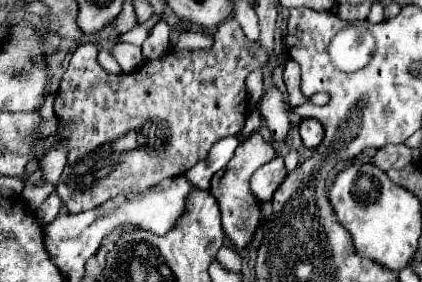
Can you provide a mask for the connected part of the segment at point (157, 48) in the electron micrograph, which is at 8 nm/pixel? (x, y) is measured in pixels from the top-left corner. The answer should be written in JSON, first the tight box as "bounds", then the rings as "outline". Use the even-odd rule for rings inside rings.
{"bounds":[142,19,170,61],"outline":[[[162,19],[154,25],[154,29],[150,31],[148,39],[142,44],[142,55],[146,61],[158,59],[162,55],[166,55],[169,47],[170,27],[168,23]]]}

